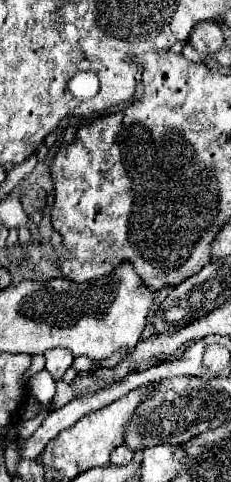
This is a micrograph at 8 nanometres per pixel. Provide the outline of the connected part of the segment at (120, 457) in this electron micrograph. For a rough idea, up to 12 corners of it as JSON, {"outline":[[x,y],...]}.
{"outline":[[121,444],[111,452],[113,466],[133,460],[133,450]]}

